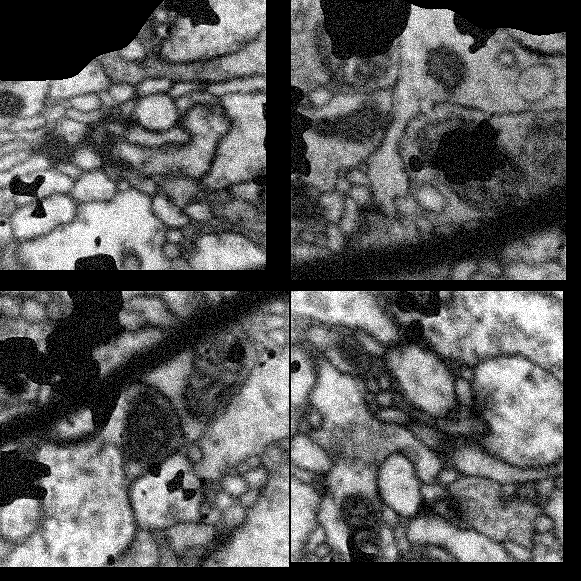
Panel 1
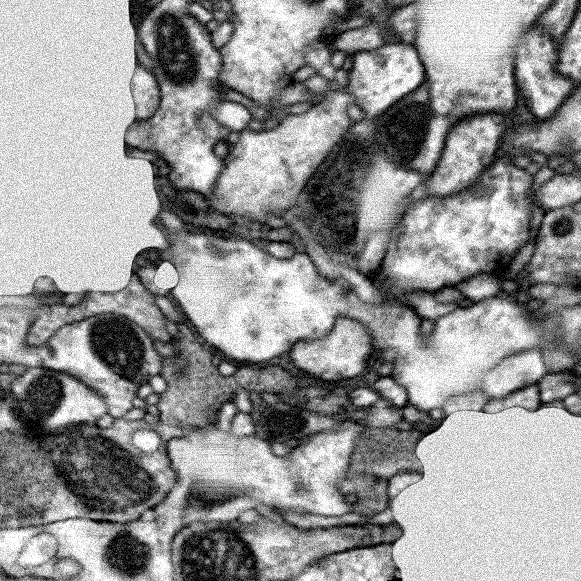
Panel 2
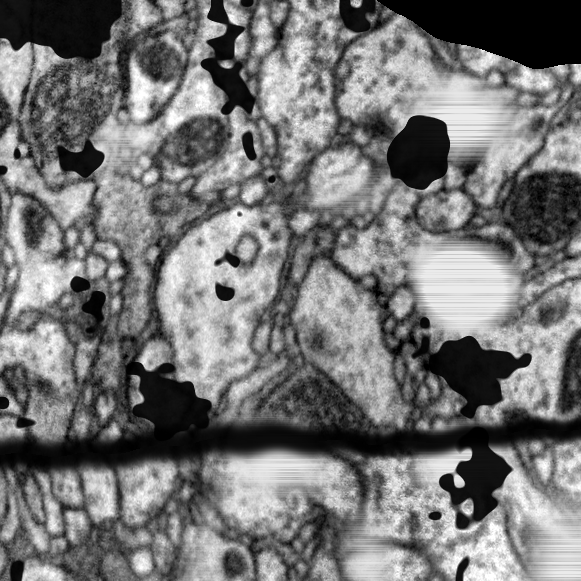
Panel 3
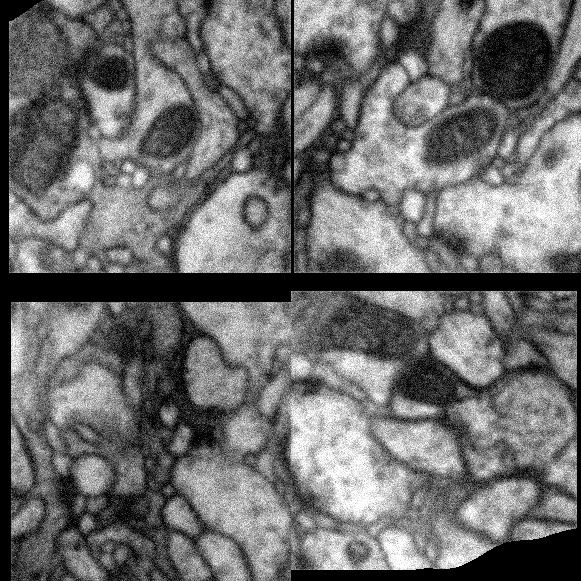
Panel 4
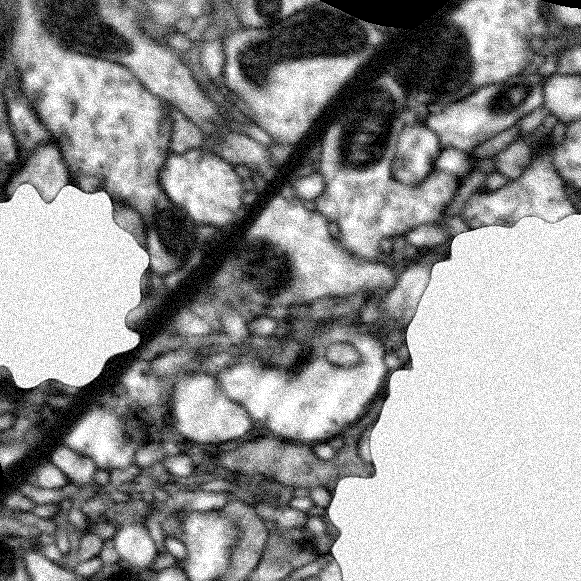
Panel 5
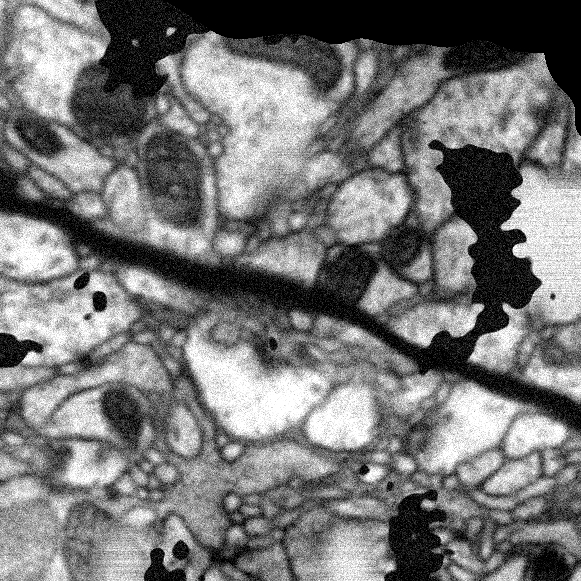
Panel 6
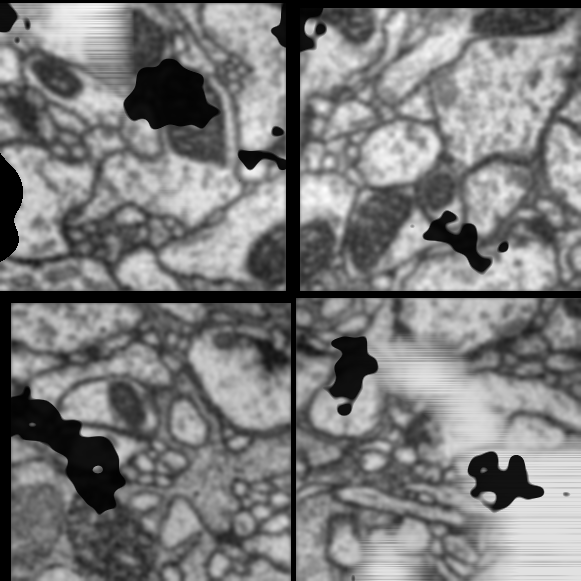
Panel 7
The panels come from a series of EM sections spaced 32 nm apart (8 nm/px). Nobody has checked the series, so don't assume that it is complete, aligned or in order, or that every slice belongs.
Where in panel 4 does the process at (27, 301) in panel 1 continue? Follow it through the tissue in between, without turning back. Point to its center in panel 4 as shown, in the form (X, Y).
(291, 542)

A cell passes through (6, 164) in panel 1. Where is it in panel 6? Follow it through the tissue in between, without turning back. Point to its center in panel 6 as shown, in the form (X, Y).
(535, 507)

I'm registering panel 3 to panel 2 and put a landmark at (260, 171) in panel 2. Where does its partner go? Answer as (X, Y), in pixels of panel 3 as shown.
(343, 320)

